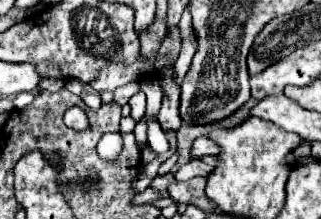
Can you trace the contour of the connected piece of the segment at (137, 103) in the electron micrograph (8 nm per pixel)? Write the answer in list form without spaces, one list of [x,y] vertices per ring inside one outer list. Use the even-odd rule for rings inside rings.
[[[144,92],[132,96],[128,104],[130,104],[130,108],[132,108],[132,114],[130,114],[130,116],[132,116],[136,122],[140,122],[142,116],[144,116],[144,112],[146,112],[146,96],[144,96]]]

